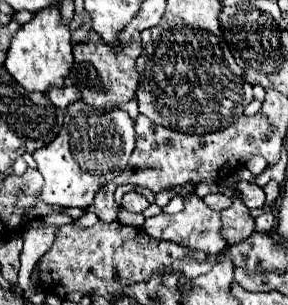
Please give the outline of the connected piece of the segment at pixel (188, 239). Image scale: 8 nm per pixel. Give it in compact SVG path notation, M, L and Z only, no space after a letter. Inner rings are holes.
M194 191L182 197L184 209L176 215L162 217L162 239L204 253L218 253L226 249L226 239L222 239L220 215L204 207L204 201Z

